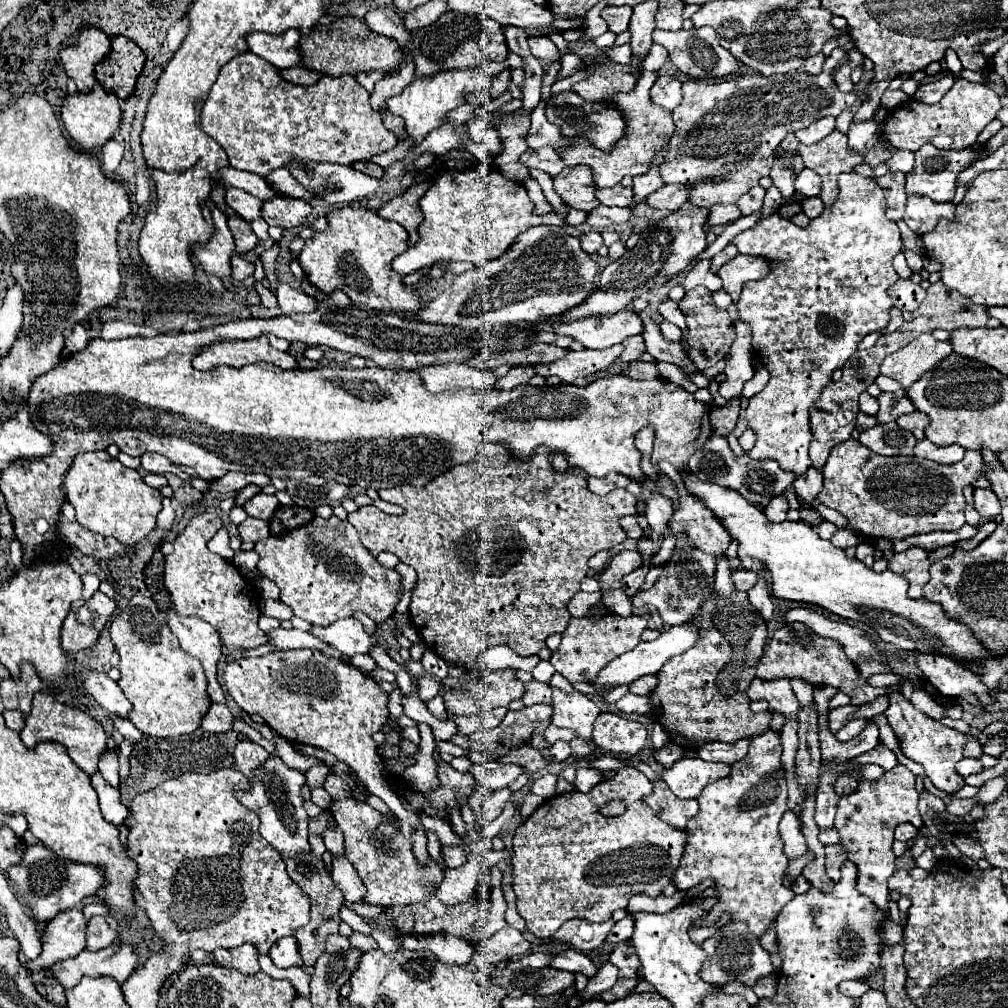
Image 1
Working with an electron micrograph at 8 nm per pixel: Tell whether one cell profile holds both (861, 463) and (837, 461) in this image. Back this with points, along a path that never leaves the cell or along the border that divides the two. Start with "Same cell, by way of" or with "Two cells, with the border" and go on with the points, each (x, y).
Same cell, by way of (849, 464)

